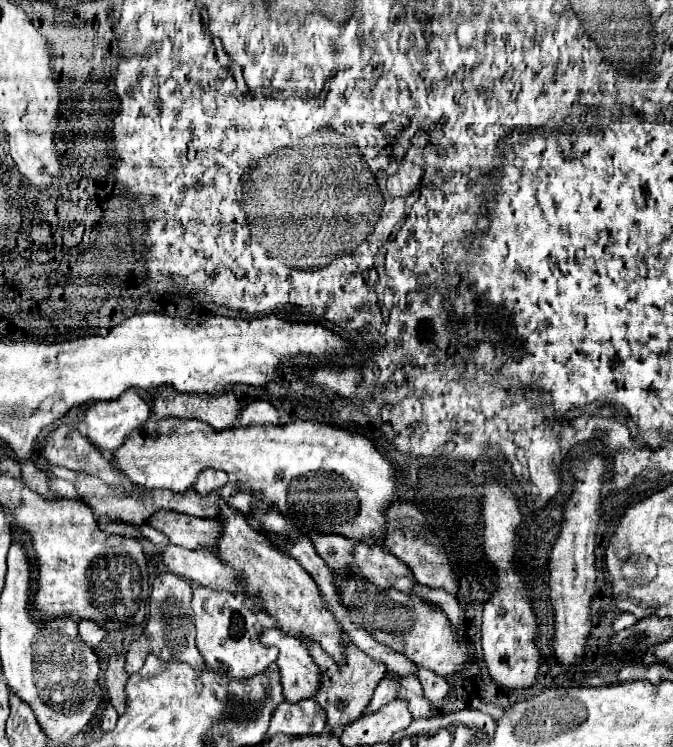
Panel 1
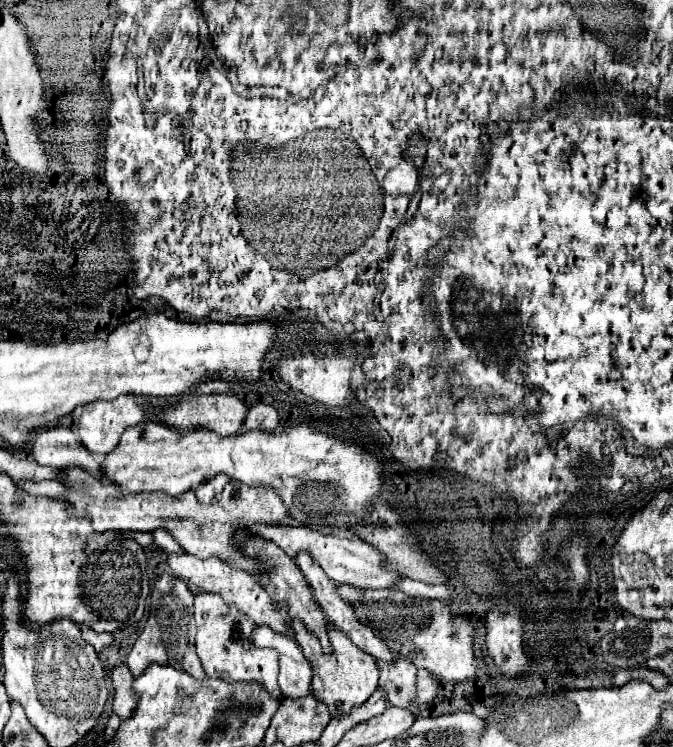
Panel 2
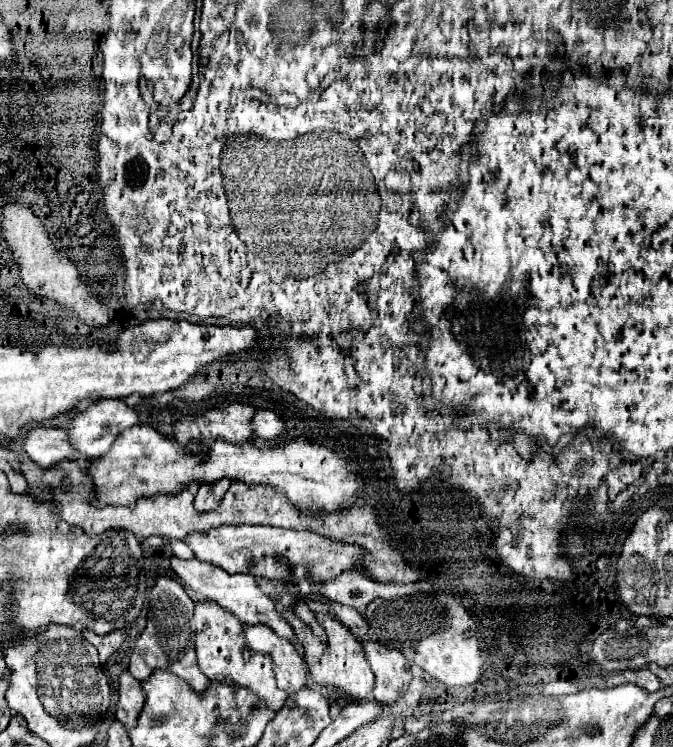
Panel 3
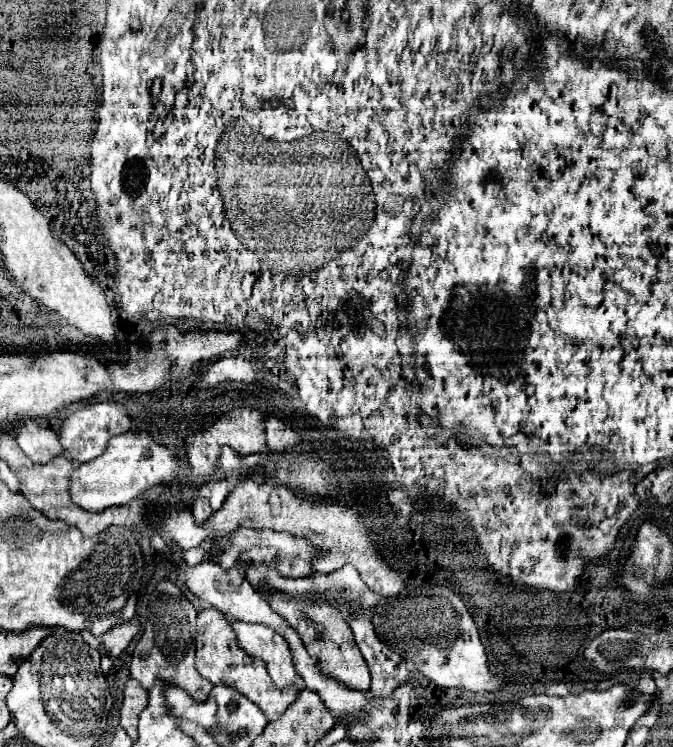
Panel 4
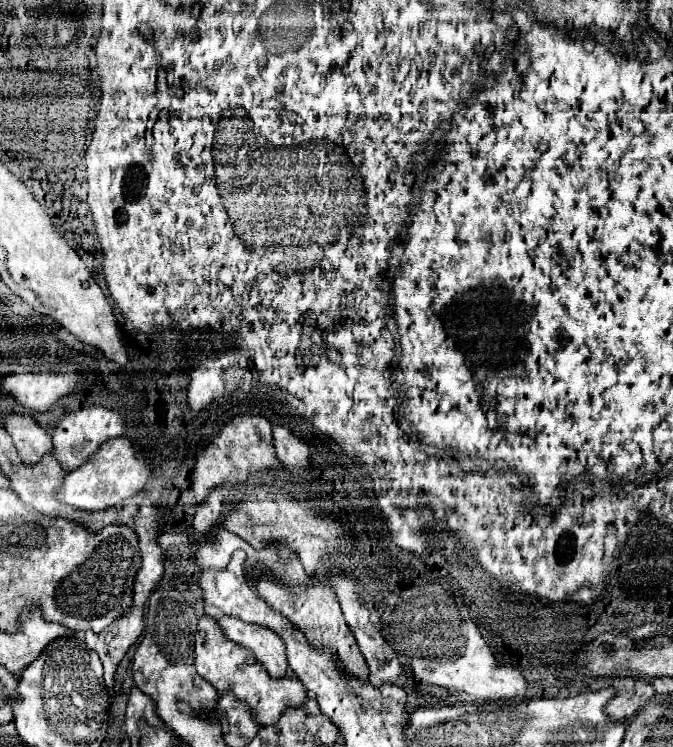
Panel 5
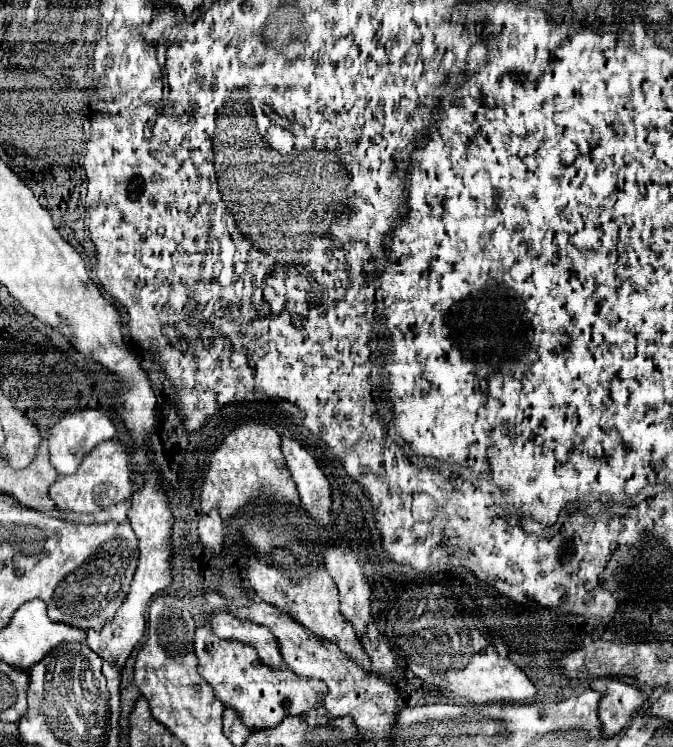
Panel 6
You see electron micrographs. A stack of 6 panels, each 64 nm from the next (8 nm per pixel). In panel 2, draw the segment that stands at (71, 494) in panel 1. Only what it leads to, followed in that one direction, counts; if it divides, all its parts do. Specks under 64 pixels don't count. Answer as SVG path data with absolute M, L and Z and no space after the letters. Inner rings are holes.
M20 480L20 482L16 482L16 486L26 490L28 494L36 494L36 496L40 496L40 494L50 496L50 498L64 498L66 496L66 486L60 484L58 480L42 480L42 482Z

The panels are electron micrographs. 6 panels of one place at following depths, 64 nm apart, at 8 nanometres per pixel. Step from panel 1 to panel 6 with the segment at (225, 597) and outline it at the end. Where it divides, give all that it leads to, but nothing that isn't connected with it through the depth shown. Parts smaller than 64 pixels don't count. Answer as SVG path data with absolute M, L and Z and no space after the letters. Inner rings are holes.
M208 626L196 630L198 674L212 686L214 696L228 708L236 710L240 720L250 730L274 728L286 716L298 716L316 708L328 688L314 678L300 678L292 670L272 670L256 656L250 644L240 644L238 640L216 638Z

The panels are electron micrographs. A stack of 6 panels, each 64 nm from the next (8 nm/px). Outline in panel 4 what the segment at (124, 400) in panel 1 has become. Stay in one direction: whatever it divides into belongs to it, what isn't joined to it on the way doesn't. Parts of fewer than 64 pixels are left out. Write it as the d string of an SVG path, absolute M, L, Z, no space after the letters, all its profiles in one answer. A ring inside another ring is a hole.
M98 402L98 404L84 406L84 408L72 412L68 418L64 418L58 436L60 436L60 444L64 448L64 456L68 460L84 464L88 460L100 456L100 452L104 452L108 440L116 434L128 432L130 426L132 426L130 416L128 416L128 412L122 404L118 404L118 402Z

